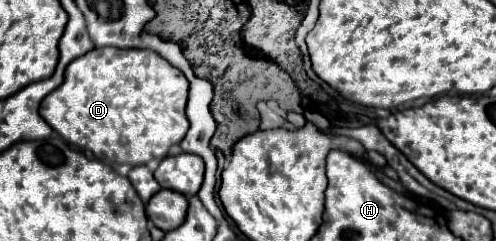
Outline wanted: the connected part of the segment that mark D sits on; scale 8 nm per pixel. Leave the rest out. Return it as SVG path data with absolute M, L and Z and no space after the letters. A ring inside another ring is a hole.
M93 48L81 58L75 58L65 68L65 78L55 92L43 98L39 114L67 142L93 152L99 160L113 164L139 166L157 158L163 160L173 144L179 144L187 134L189 120L185 116L189 82L181 70L171 66L153 50L121 50Z

